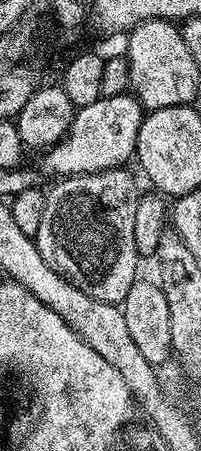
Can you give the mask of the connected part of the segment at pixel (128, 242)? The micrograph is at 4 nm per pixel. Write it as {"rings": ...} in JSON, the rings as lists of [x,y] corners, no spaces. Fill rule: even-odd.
{"rings":[[[127,167],[111,168],[105,172],[57,179],[57,184],[47,189],[46,210],[42,210],[42,223],[38,225],[38,234],[34,237],[42,258],[46,258],[46,262],[50,262],[58,274],[78,286],[78,290],[90,294],[90,298],[117,306],[123,305],[127,292],[138,280],[134,214],[138,210],[142,188],[136,185],[135,178],[128,171]]]}

